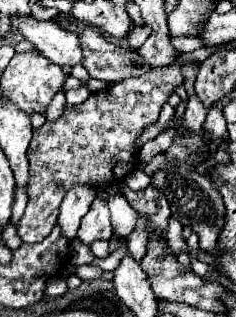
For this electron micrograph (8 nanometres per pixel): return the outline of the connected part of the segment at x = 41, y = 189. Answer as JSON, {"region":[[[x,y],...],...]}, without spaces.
{"region":[[[176,60],[168,66],[154,68],[144,76],[130,78],[100,92],[94,92],[86,102],[74,108],[66,106],[64,114],[56,122],[46,122],[42,128],[34,130],[28,148],[28,206],[24,216],[16,224],[22,242],[34,244],[50,234],[58,218],[60,202],[74,184],[106,188],[114,184],[114,166],[116,182],[124,180],[126,174],[134,172],[136,150],[132,148],[132,144],[138,140],[146,126],[158,122],[162,106],[168,102],[170,94],[180,84],[184,84],[184,74],[182,62]]]}

